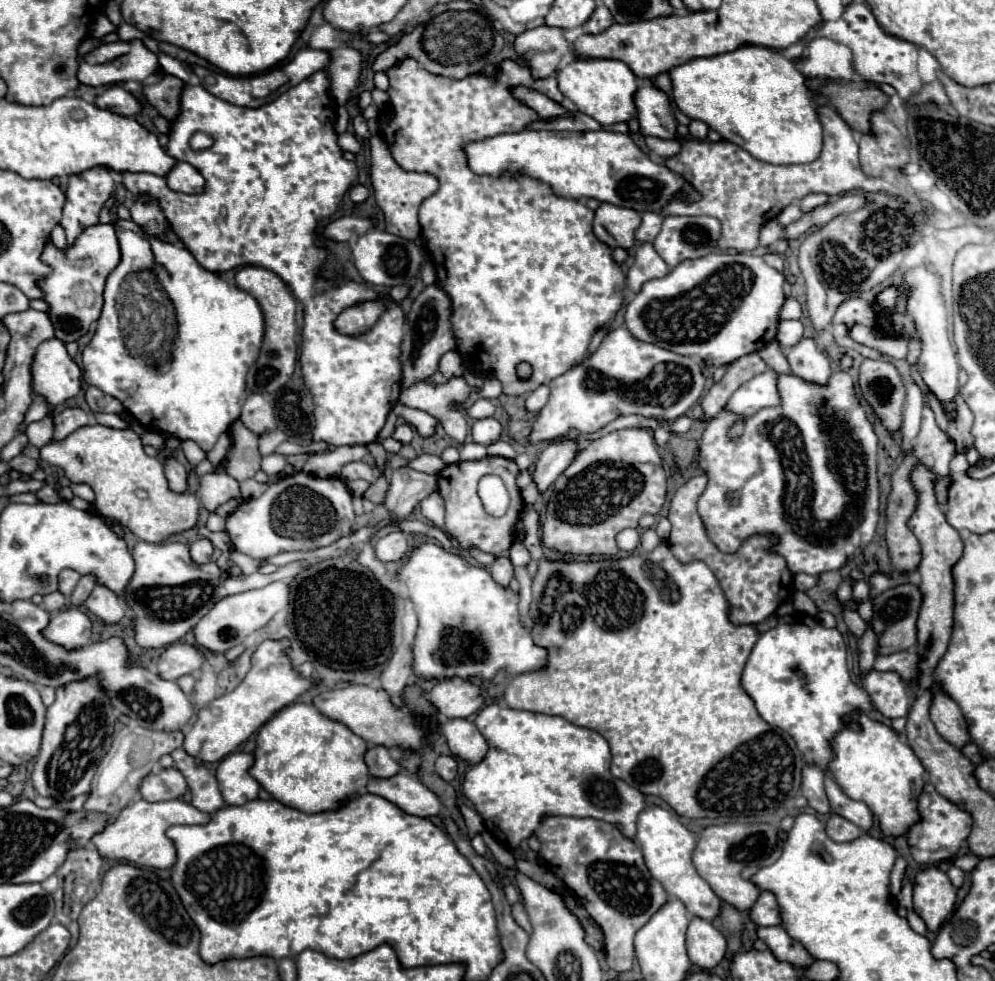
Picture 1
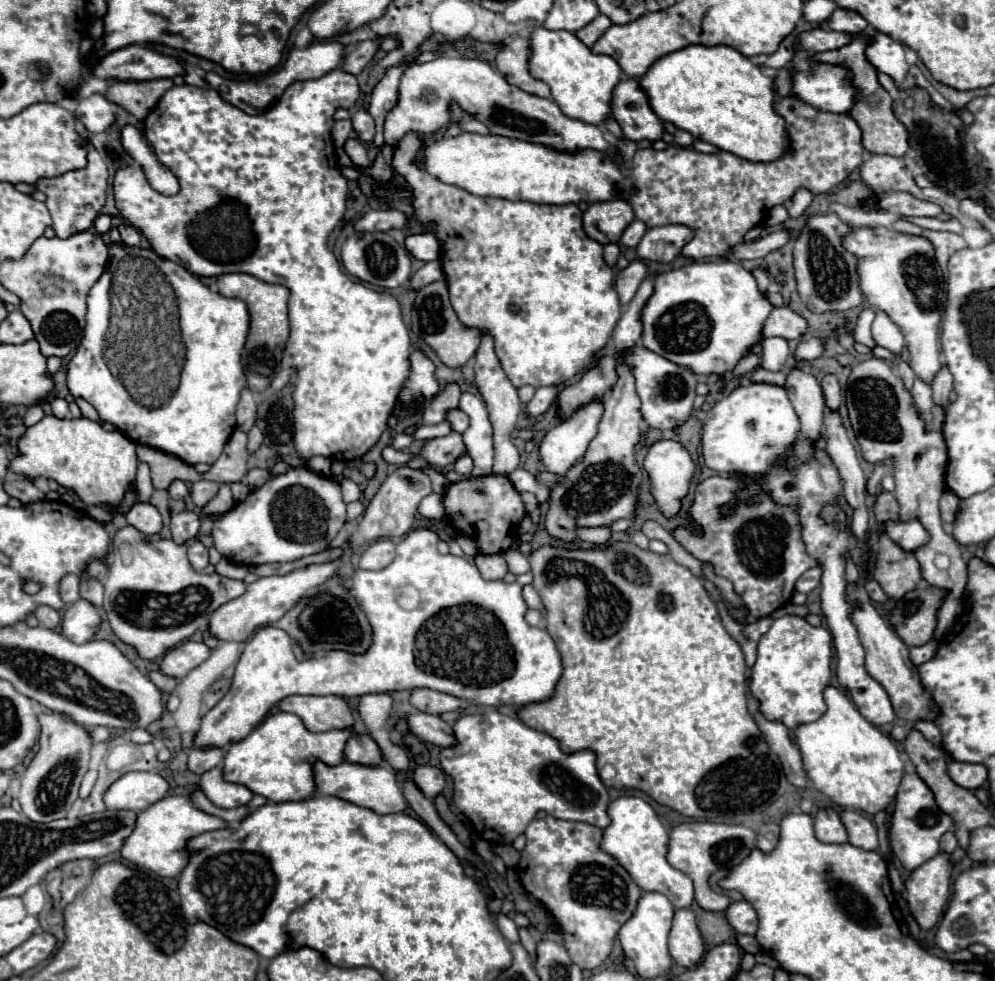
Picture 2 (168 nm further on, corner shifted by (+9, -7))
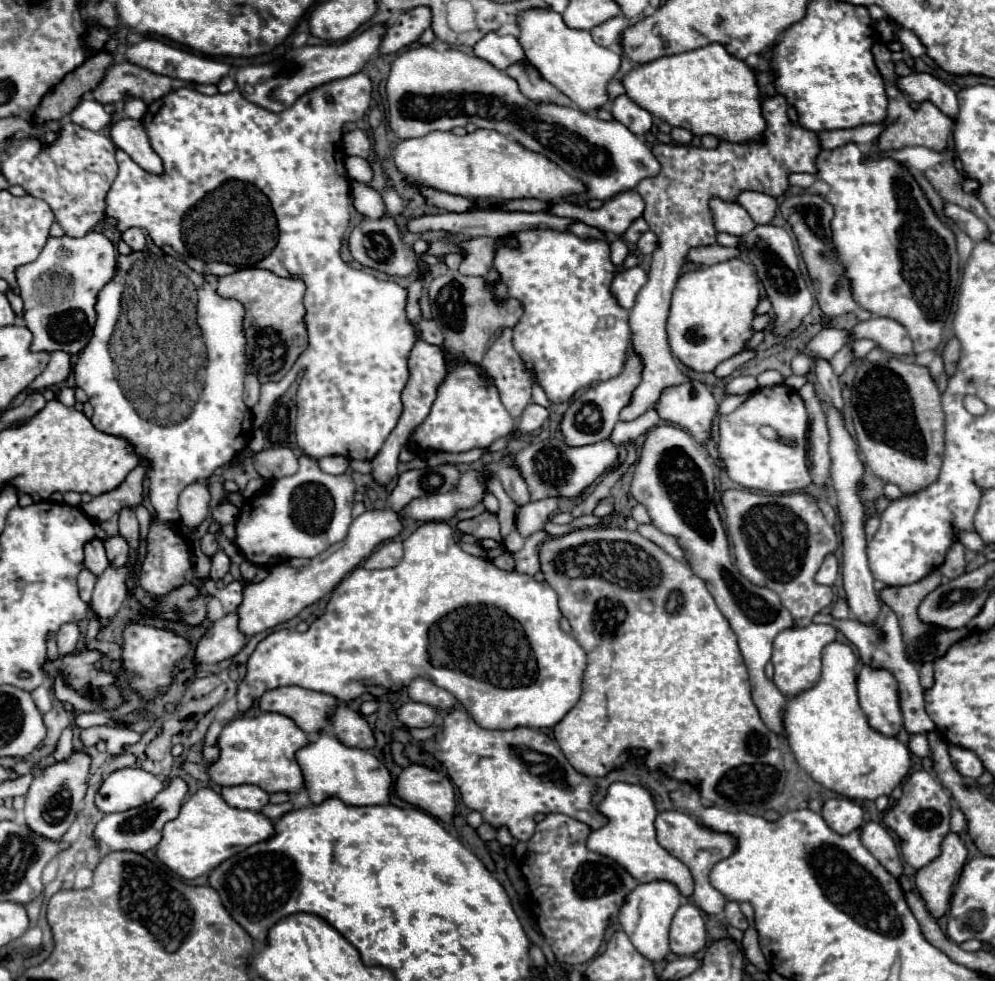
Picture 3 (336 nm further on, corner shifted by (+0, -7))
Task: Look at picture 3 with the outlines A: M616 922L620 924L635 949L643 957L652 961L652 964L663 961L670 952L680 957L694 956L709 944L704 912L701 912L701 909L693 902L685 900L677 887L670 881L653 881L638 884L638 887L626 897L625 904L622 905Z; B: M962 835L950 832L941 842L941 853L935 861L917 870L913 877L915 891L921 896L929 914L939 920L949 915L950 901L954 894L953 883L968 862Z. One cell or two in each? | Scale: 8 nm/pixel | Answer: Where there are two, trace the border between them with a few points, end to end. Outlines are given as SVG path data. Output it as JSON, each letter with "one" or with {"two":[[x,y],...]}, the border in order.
{"A":{"two":[[686,900],[672,916],[668,932],[670,951]]},"B":"one"}

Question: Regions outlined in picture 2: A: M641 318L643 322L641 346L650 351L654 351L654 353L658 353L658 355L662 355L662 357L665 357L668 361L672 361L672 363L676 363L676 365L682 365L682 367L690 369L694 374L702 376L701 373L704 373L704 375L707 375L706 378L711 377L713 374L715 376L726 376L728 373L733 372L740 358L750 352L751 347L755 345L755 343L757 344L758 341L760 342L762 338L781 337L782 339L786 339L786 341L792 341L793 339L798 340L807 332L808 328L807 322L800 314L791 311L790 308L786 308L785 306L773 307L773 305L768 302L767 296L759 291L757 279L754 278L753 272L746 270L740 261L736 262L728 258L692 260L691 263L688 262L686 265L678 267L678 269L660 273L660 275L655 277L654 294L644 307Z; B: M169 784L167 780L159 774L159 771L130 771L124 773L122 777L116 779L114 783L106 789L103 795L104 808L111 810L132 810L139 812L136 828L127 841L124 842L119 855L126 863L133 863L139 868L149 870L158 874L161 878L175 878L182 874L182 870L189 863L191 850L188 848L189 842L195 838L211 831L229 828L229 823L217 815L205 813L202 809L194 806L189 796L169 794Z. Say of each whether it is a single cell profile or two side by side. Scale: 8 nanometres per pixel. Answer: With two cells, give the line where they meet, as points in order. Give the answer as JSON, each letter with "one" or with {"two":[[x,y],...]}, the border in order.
{"A":{"two":[[773,307],[763,321],[761,327],[761,335],[763,337]]},"B":{"two":[[168,794],[153,803],[139,812]]}}

